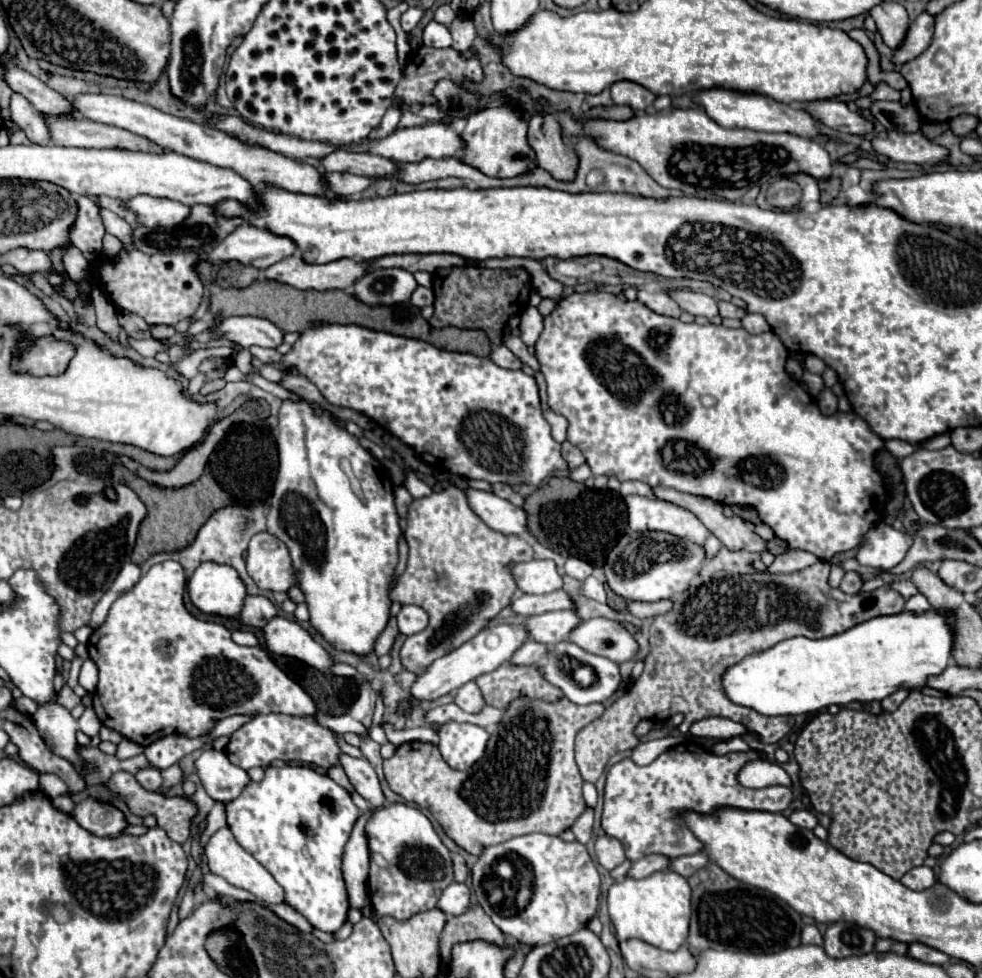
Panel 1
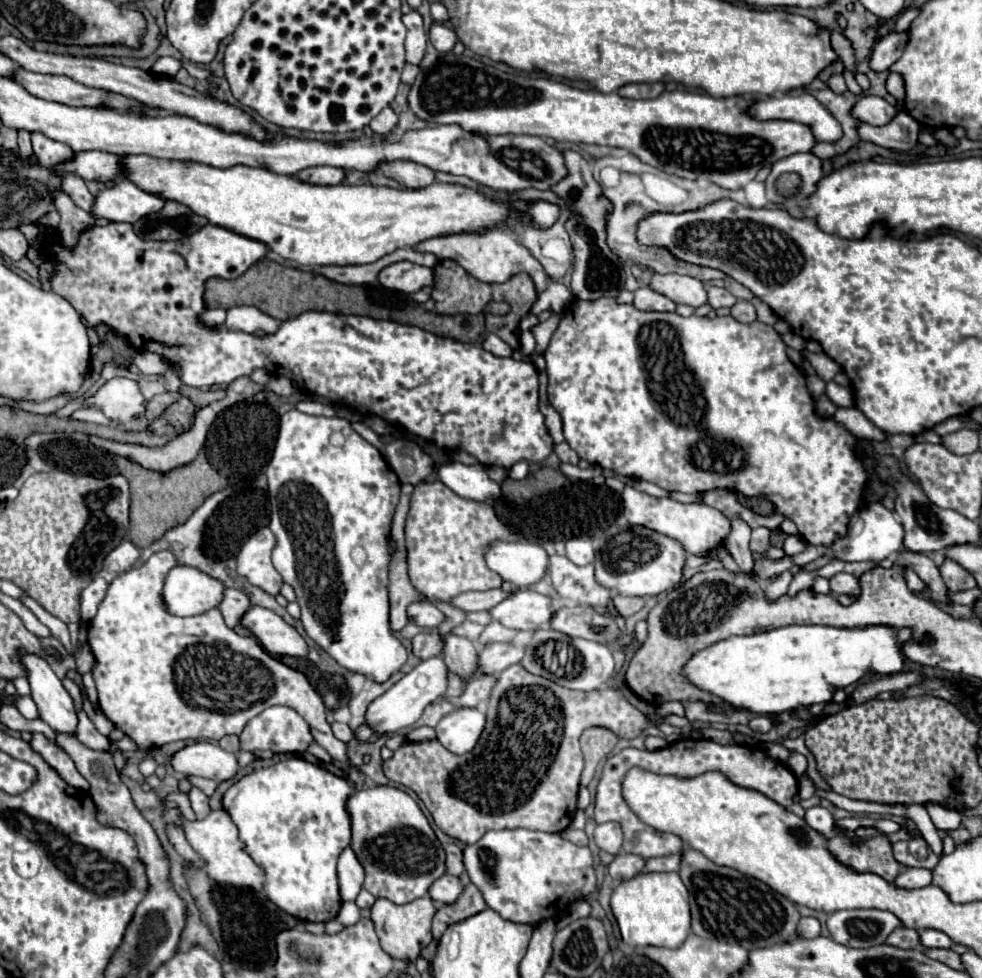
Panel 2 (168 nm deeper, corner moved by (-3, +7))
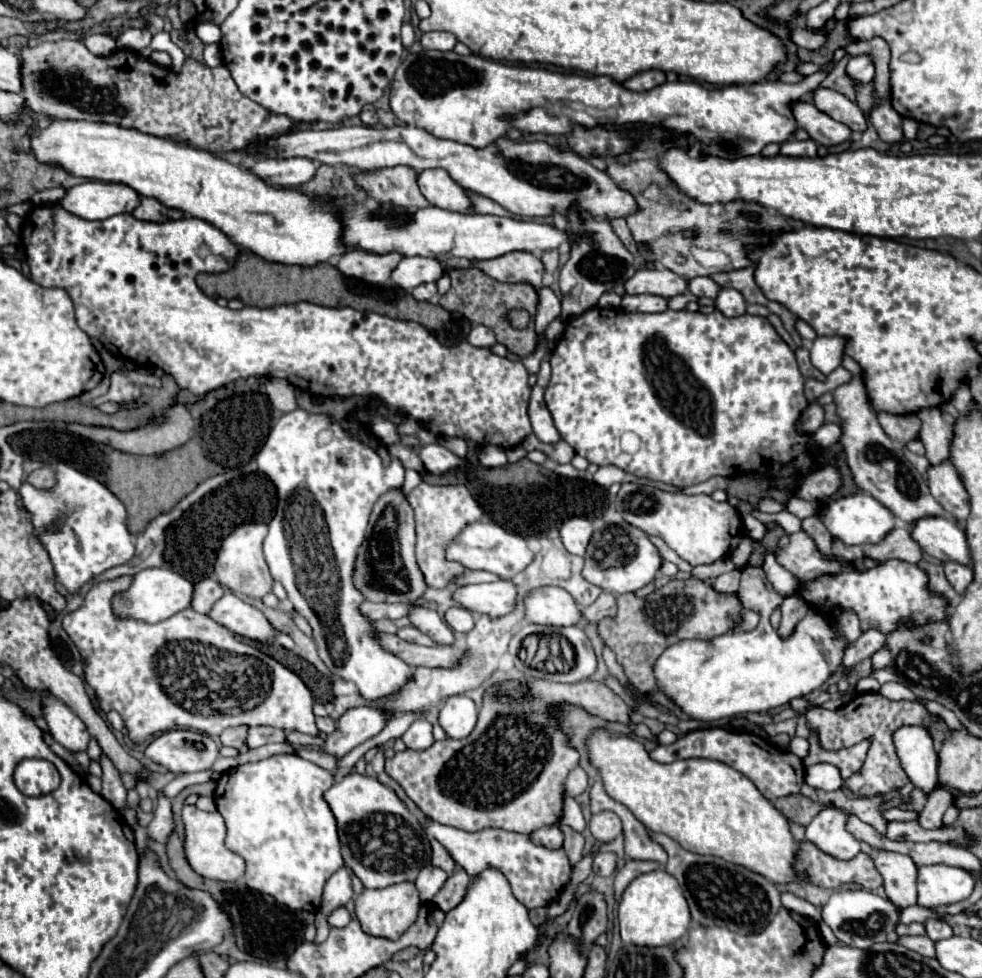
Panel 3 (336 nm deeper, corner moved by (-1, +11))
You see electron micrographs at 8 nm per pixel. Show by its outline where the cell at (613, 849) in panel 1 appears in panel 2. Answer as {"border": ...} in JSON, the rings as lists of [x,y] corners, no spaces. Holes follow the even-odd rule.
{"border":[[[604,822],[598,824],[594,830],[594,842],[600,850],[610,854],[618,854],[622,848],[622,828],[618,822]]]}

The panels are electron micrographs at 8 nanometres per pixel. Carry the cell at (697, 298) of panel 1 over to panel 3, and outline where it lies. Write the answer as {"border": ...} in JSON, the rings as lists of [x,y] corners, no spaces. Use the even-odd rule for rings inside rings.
{"border":[[[644,268],[638,270],[628,282],[626,282],[628,294],[656,294],[662,298],[672,298],[678,294],[688,292],[688,280],[670,272],[668,268]]]}

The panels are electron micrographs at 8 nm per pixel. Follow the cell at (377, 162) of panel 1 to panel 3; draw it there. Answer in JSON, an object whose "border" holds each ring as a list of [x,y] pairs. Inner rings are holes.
{"border":[[[444,170],[418,172],[418,188],[430,206],[438,206],[452,212],[470,212],[470,200],[460,184],[456,184]]]}

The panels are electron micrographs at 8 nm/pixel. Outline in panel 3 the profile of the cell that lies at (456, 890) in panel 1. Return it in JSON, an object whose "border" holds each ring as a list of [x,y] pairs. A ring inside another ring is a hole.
{"border":[[[436,866],[422,868],[420,874],[418,874],[418,878],[416,878],[416,882],[414,882],[416,888],[418,888],[418,892],[420,892],[422,902],[430,902],[432,896],[444,886],[444,882],[446,882],[448,876],[450,874],[446,874],[444,870],[438,870]]]}

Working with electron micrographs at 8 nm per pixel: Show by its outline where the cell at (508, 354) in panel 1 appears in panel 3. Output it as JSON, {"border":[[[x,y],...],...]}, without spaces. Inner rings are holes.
{"border":[[[474,326],[468,334],[468,342],[472,346],[484,346],[484,348],[492,348],[496,344],[496,338],[494,338],[494,332],[486,326]]]}

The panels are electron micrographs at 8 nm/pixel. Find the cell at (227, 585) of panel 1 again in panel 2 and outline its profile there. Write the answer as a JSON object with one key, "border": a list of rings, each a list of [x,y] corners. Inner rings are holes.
{"border":[[[174,566],[164,580],[162,600],[172,616],[196,616],[218,606],[224,590],[226,586],[208,574],[200,574],[200,570]]]}

